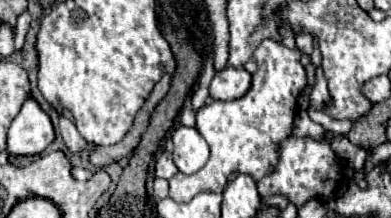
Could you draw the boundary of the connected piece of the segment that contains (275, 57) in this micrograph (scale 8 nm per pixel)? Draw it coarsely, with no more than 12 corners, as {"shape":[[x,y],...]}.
{"shape":[[264,39],[248,93],[198,111],[210,145],[170,197],[260,181],[294,127],[302,51]]}

